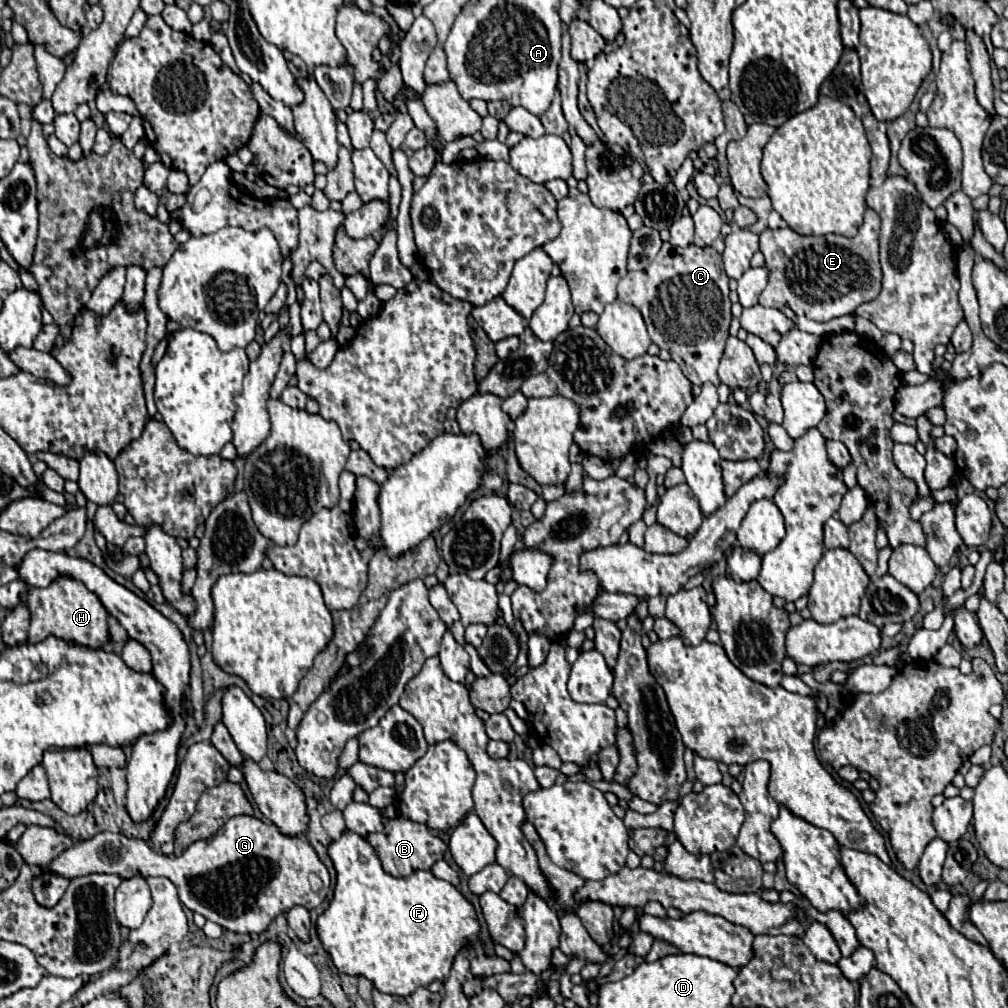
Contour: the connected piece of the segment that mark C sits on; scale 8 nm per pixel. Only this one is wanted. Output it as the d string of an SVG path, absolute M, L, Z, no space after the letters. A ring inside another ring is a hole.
M663 243L655 261L641 271L629 271L617 289L621 291L625 303L635 305L641 311L643 319L653 319L647 323L651 341L671 353L671 359L679 363L679 367L685 371L685 377L693 385L703 385L709 381L719 387L721 381L717 377L717 367L723 355L725 339L729 337L731 301L729 277L725 275L721 255L713 247L689 245L687 249L679 249L671 243ZM669 289L683 289L683 303L673 301ZM711 311L721 313L721 341L717 339L717 343L715 329L707 329L707 317Z

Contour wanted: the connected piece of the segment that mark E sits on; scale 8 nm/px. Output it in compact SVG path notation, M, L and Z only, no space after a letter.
M863 223L855 237L843 235L823 235L815 241L815 237L803 237L789 227L781 229L765 229L761 235L761 253L765 257L765 267L769 269L769 283L759 297L759 305L781 309L789 305L795 315L805 315L815 321L829 321L841 315L853 313L861 303L873 301L881 291L881 265L879 265L879 233L871 223Z

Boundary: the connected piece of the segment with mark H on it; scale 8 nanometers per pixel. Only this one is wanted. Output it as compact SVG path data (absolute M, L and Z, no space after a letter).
M57 577L45 589L29 589L29 611L33 611L29 641L37 643L45 639L45 635L57 635L59 639L73 639L77 643L85 643L87 647L103 647L109 641L109 625L107 611L99 597L91 593L81 581L73 577Z

